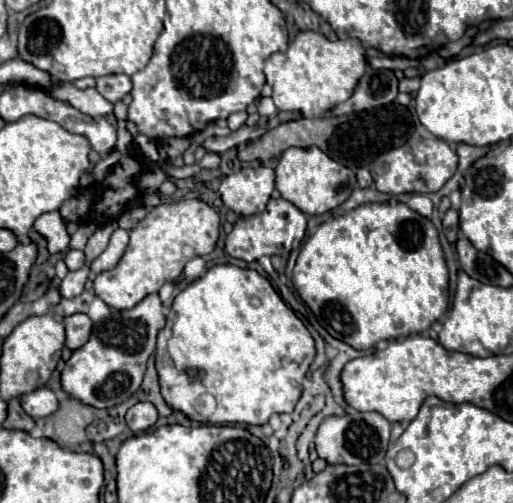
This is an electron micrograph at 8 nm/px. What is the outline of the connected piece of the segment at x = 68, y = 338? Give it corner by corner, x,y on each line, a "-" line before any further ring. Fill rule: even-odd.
83,312
71,314
71,316
63,316
63,326
65,326
65,344
67,348
75,350
81,348
91,334
91,318

